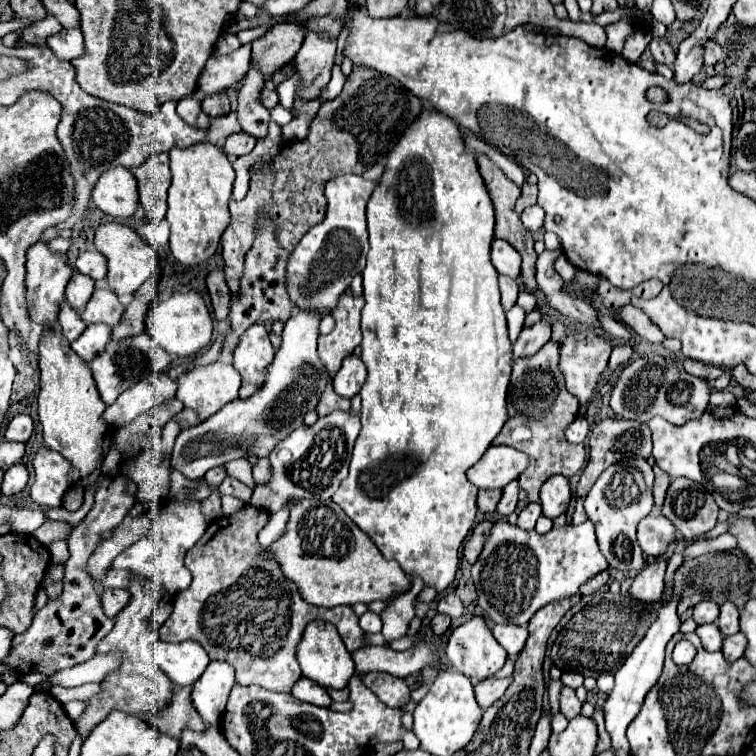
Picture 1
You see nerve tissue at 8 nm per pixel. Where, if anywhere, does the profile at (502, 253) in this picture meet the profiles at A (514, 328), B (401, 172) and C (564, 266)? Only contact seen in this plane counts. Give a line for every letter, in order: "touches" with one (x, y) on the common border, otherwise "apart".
A: apart
B: touches (491, 260)
C: apart

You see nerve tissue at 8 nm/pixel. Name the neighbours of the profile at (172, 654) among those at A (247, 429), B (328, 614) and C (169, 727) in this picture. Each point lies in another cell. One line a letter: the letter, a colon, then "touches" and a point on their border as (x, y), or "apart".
A: apart
B: touches (192, 640)
C: touches (183, 686)

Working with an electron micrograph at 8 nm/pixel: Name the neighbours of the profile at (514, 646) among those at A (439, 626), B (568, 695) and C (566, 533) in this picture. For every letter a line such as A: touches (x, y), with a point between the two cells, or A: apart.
A: apart
B: apart
C: touches (511, 624)

